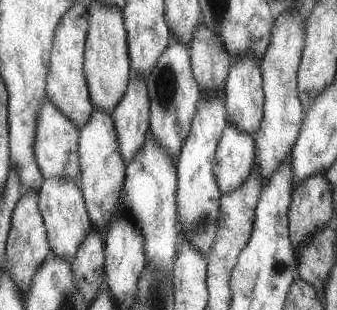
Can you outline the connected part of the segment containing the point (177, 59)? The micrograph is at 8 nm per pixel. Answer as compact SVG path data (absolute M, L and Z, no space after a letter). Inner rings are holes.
M171 35L169 45L155 63L155 69L144 78L150 101L149 133L155 141L159 141L163 149L167 149L169 155L177 159L189 135L197 102L200 100L199 85L193 77L189 46Z

